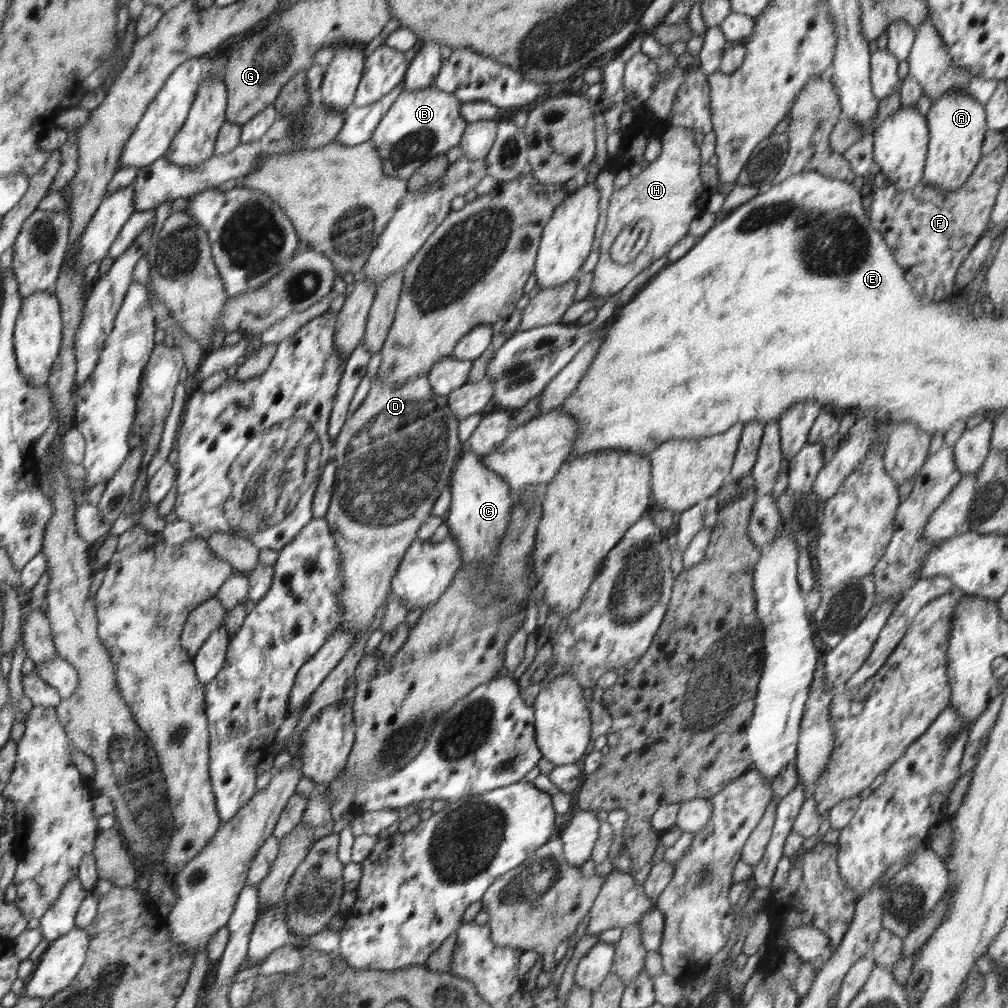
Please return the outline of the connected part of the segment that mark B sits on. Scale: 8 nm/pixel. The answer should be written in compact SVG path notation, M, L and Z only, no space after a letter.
M432 84L415 91L403 90L373 130L371 141L380 155L384 174L406 181L417 168L429 160L440 154L446 154L454 146L459 146L467 123L467 120L461 115L461 102L456 96L449 92L442 92Z

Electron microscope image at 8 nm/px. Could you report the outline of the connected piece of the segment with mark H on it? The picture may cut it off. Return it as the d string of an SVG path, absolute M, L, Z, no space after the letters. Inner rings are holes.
M672 127L666 129L659 140L661 141L659 157L641 170L640 174L631 179L626 186L614 189L610 196L606 210L608 220L606 220L606 230L602 234L598 264L593 270L590 296L608 299L616 295L636 278L639 272L662 256L668 255L679 240L689 234L691 222L705 211L705 199L709 190L701 181L699 171L701 152L694 142L694 133L687 128ZM643 219L652 221L648 244L642 248L642 252L636 256L634 262L628 264L612 262L610 248L614 239L627 225Z

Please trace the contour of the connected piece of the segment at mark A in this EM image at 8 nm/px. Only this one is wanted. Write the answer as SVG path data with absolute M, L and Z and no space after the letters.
M946 91L925 114L929 128L924 182L941 191L957 191L979 163L982 143L987 135L985 105L965 93Z

